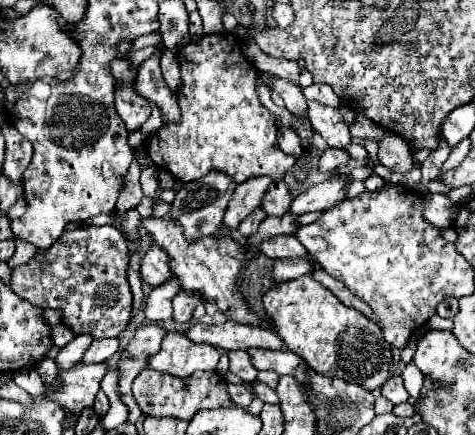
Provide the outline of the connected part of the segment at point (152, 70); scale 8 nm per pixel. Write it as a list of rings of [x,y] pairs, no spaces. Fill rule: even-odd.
[[[157,43],[155,47],[159,51],[139,65],[135,85],[137,85],[137,91],[147,101],[153,101],[153,103],[157,103],[161,107],[161,111],[163,111],[163,123],[177,121],[179,119],[179,107],[177,107],[177,101],[175,101],[175,95],[165,85],[165,81],[161,77],[161,69],[159,69],[159,59],[161,59],[165,47],[163,47],[163,43]]]

